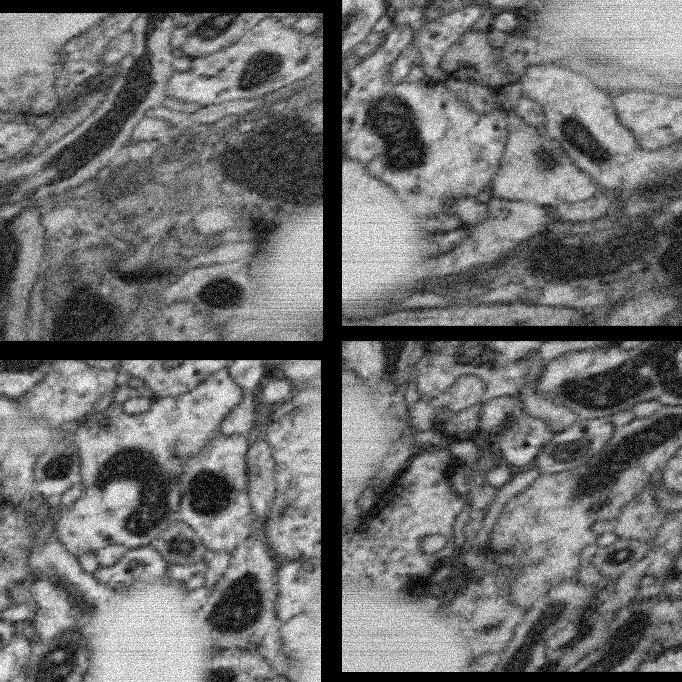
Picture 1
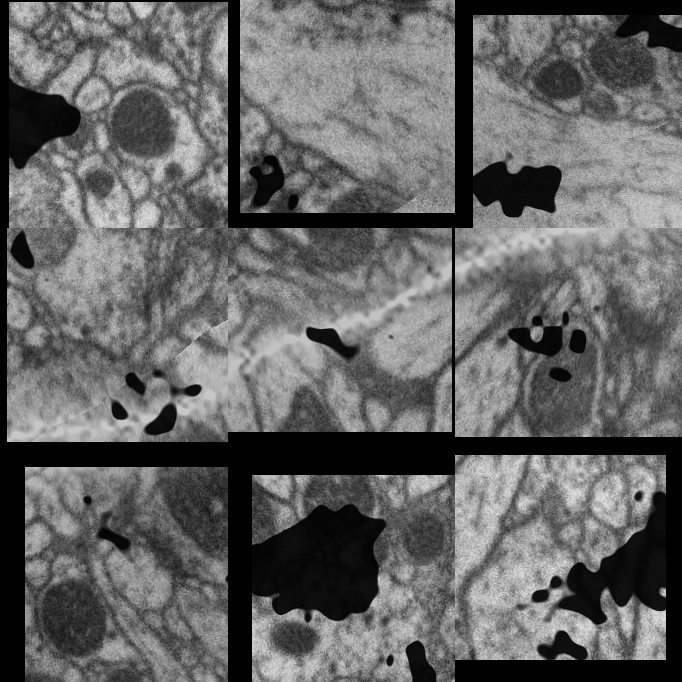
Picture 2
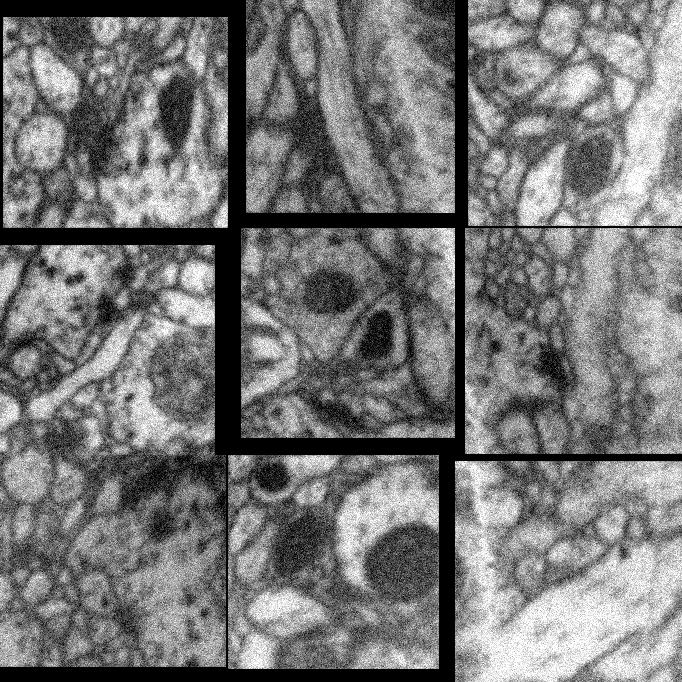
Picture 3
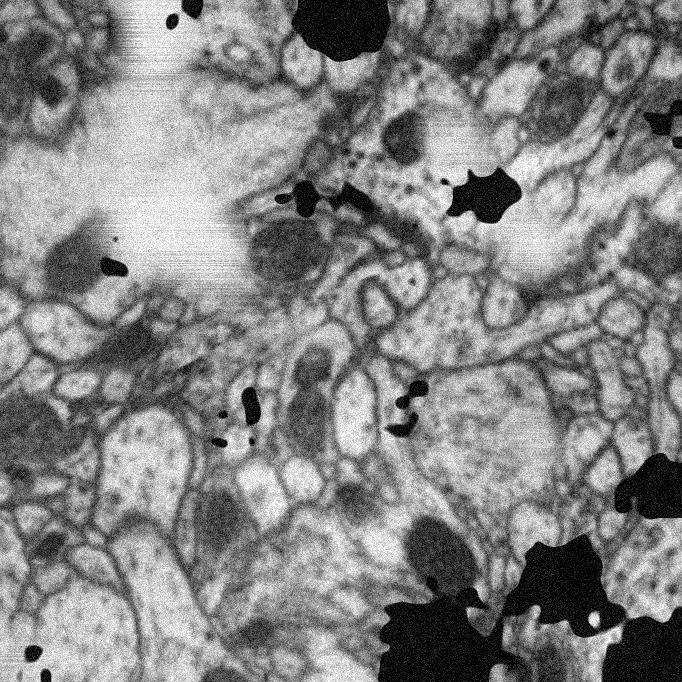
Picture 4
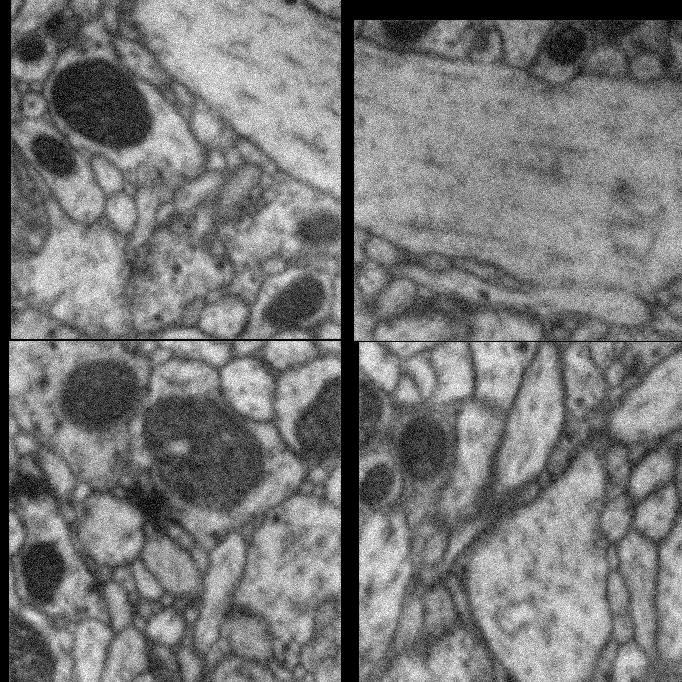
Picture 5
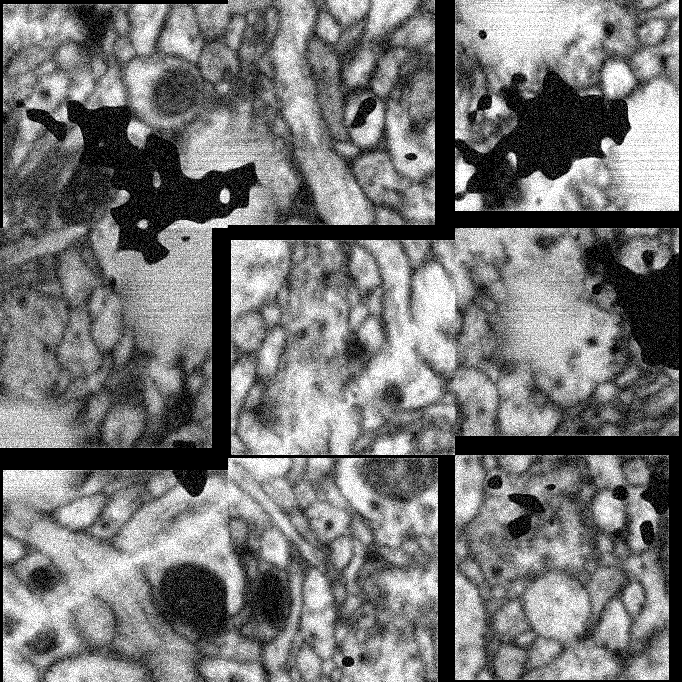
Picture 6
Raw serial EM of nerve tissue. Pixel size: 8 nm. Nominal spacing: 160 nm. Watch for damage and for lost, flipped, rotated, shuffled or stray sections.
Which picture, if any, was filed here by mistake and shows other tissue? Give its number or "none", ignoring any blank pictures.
1

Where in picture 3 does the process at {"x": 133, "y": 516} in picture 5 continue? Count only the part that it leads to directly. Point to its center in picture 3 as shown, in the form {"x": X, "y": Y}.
{"x": 25, "y": 471}

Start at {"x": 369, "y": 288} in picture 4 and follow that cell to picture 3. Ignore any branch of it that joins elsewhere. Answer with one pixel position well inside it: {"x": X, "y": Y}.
{"x": 197, "y": 277}

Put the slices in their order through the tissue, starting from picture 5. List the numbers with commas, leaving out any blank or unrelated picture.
5, 2, 4, 6, 3

